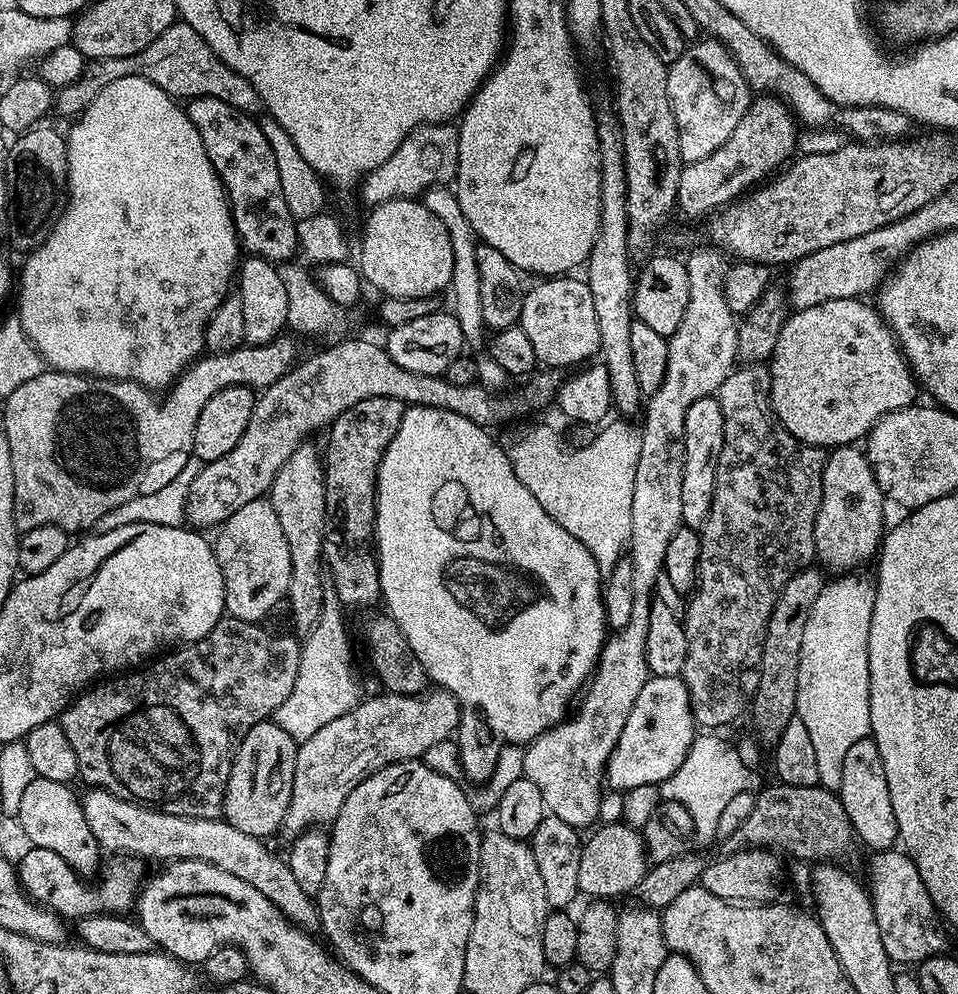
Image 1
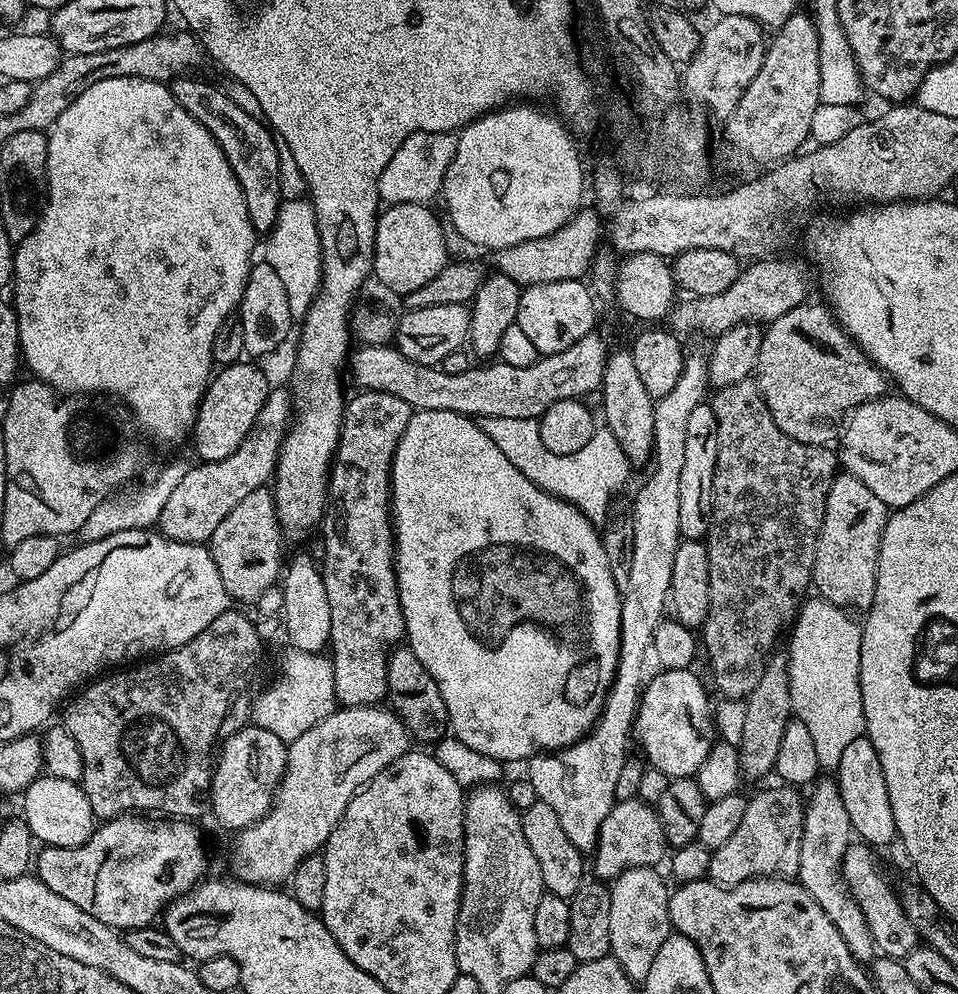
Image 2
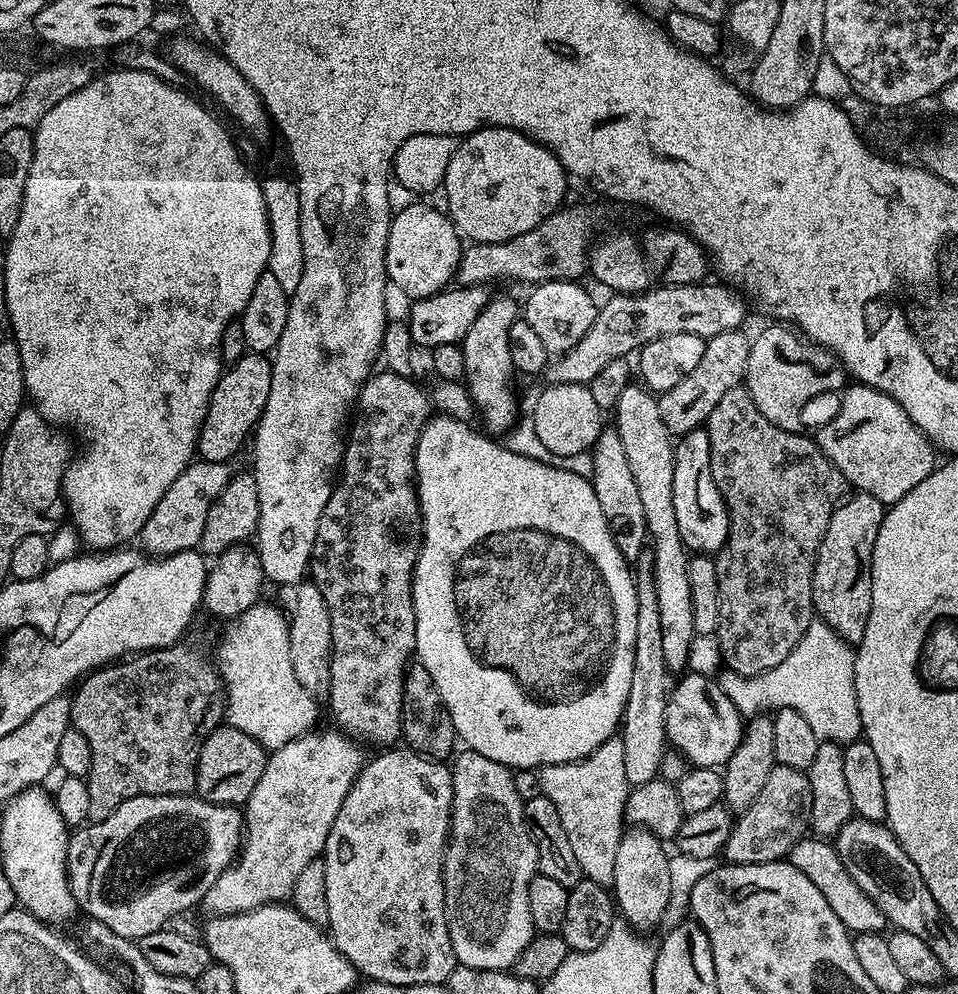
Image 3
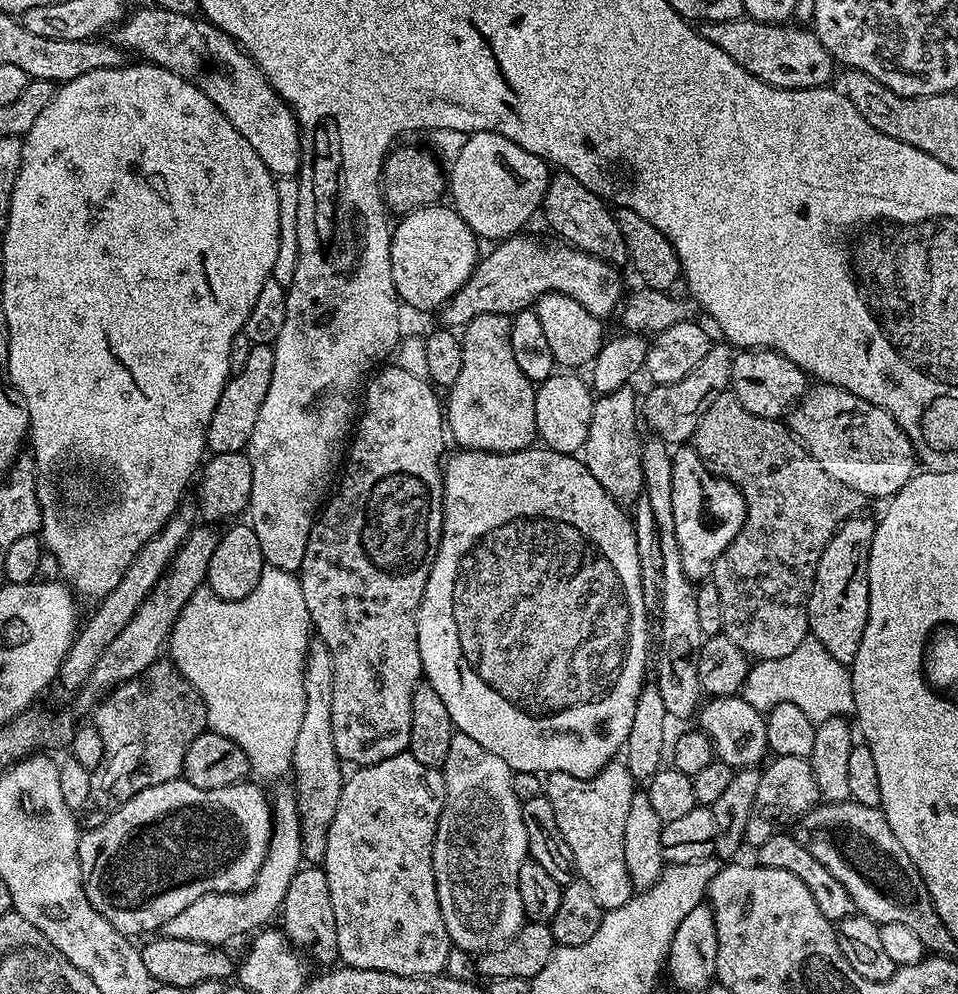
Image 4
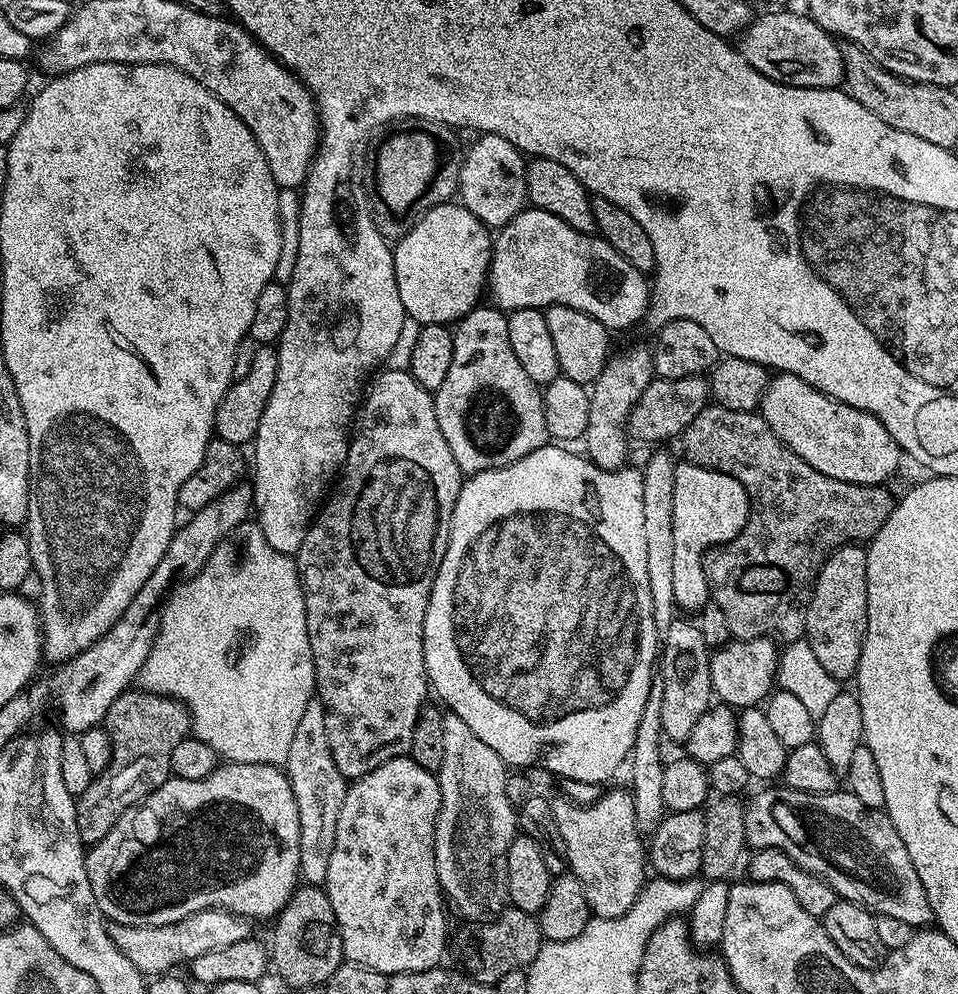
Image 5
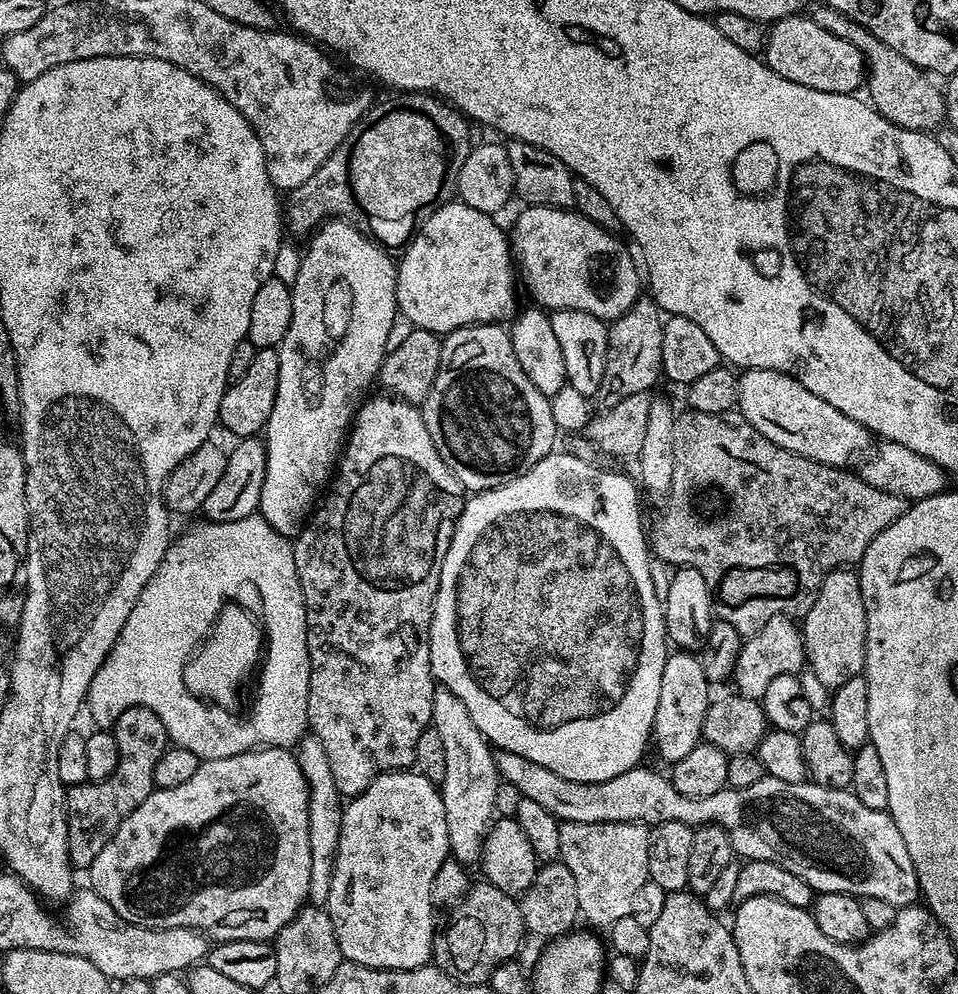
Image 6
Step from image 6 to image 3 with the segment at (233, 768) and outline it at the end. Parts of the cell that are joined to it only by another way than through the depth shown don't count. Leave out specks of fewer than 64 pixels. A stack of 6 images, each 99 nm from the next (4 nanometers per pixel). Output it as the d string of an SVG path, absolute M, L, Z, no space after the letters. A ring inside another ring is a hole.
M196 794L186 796L135 796L130 798L126 802L122 802L122 806L118 806L118 810L114 810L114 814L110 814L110 818L77 827L69 835L68 881L72 887L74 898L80 902L84 900L85 896L88 899L89 913L87 915L91 919L110 926L110 930L114 930L114 934L118 934L122 938L138 942L146 934L154 934L160 928L165 927L169 922L172 922L175 916L182 915L187 908L192 908L195 904L197 907L203 901L204 895L210 890L210 886L236 859L244 835L244 826L244 818L239 807L230 804L212 804L208 800L201 800Z

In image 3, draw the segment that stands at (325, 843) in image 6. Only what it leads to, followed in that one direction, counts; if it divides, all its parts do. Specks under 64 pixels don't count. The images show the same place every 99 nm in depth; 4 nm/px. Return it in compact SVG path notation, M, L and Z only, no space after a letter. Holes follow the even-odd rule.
M311 582L295 585L296 597L292 600L292 616L288 620L288 637L290 638L290 666L294 666L294 678L298 678L298 686L306 690L317 702L327 701L330 690L330 666L332 665L332 635L330 634L330 614L326 610L326 600L318 586Z

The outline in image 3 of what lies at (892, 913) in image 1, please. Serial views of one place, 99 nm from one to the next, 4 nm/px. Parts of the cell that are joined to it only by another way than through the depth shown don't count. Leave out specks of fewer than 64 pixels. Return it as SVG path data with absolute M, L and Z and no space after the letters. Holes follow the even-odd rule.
M808 834L788 851L786 859L788 863L798 866L798 870L802 870L802 874L806 874L806 878L810 878L814 886L818 886L822 898L826 898L830 910L838 914L838 918L848 927L849 933L883 933L885 931L886 921L882 910L878 910L878 906L864 893L862 886L858 886L858 882L850 878L848 867L844 865L844 859L836 852L835 843Z

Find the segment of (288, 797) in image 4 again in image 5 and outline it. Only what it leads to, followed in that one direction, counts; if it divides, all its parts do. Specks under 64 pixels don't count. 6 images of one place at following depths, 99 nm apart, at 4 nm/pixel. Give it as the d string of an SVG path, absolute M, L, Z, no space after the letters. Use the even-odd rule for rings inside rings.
M207 908L201 912L190 914L176 924L166 926L126 926L112 924L110 931L114 946L134 962L134 966L145 977L151 978L171 973L179 964L191 965L194 958L201 954L210 954L210 950L222 950L222 946L231 946L233 942L249 939L250 921L246 916L235 916L219 908Z

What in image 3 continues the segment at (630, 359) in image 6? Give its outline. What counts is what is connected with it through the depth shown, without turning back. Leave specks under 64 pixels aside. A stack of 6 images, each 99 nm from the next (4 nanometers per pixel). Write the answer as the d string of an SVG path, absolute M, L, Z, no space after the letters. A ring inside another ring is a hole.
M608 426L603 429L590 455L592 458L590 479L594 486L594 494L598 494L598 506L602 506L602 514L606 514L606 522L610 526L612 537L622 558L635 562L646 552L646 541L649 539L648 523L646 513L642 510L638 485L634 482L634 474L630 470L626 450L622 446L622 438L618 438L615 427Z

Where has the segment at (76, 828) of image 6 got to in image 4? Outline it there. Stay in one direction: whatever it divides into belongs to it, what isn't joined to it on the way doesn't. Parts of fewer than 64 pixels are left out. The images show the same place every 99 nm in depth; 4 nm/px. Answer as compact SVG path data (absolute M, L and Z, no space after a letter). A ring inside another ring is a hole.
M168 658L157 660L142 674L116 685L95 705L94 711L96 713L90 716L90 720L95 724L98 734L102 734L104 758L107 762L99 764L90 778L88 804L91 807L87 809L89 825L100 823L105 814L120 807L136 792L146 790L150 786L162 786L162 782L181 779L186 746L190 746L190 742L194 742L194 738L198 738L198 734L202 734L208 728L206 706L198 690L181 676L175 664Z

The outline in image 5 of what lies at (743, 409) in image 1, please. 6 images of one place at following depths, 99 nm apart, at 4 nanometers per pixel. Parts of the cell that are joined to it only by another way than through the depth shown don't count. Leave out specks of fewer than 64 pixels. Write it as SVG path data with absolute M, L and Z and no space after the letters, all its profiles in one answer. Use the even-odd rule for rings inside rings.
M709 403L685 429L682 441L688 455L685 457L691 463L732 476L748 492L750 515L746 526L733 540L704 553L711 599L722 606L733 637L737 640L753 640L756 636L799 637L804 626L803 611L784 616L782 626L776 624L780 616L772 616L776 608L750 610L738 590L738 584L744 584L742 574L750 566L772 564L782 570L776 572L776 588L781 588L784 572L788 572L794 585L792 593L800 596L802 590L811 589L816 583L820 567L831 552L844 544L871 541L882 530L892 513L894 496L884 486L842 482L814 470L810 462L798 458L794 450L782 443L756 412L739 412Z

